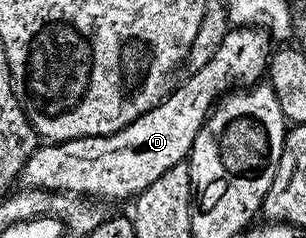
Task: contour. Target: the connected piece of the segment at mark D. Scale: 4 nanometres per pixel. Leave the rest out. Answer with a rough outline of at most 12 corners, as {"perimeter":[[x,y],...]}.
{"perimeter":[[269,32],[215,57],[110,135],[38,146],[26,188],[128,200],[186,162],[218,99],[256,84]]}

